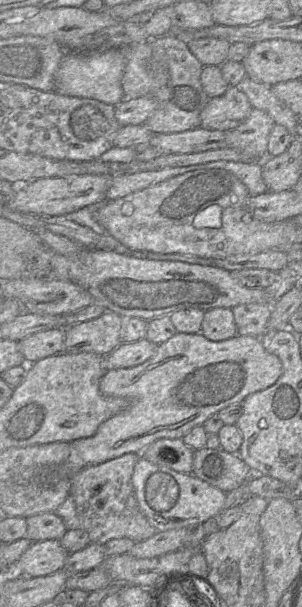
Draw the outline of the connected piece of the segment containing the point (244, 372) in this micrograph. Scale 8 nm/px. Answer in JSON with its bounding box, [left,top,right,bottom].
[59,332,281,478]

